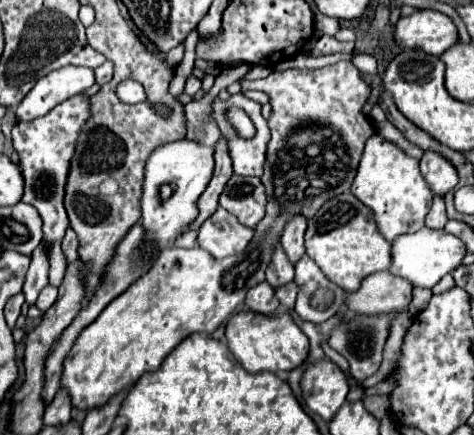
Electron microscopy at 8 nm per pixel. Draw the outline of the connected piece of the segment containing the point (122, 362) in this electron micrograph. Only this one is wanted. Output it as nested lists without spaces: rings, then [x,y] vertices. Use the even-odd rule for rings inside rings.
[[[340,60],[332,66],[324,66],[318,70],[284,70],[284,72],[272,72],[270,76],[262,80],[240,80],[242,90],[260,90],[270,96],[272,114],[268,118],[268,128],[272,132],[272,138],[268,142],[266,150],[266,162],[264,162],[264,174],[262,184],[266,190],[266,216],[256,224],[254,238],[250,240],[248,248],[242,254],[226,256],[226,258],[212,258],[202,248],[166,248],[160,252],[154,266],[136,282],[128,286],[106,310],[78,336],[74,348],[66,356],[64,362],[64,374],[62,374],[62,386],[72,396],[72,406],[78,410],[92,410],[106,400],[110,400],[118,390],[124,386],[136,382],[142,374],[156,370],[166,354],[170,354],[182,338],[188,338],[190,334],[212,334],[232,310],[244,302],[246,292],[260,282],[264,282],[264,272],[272,260],[272,254],[276,250],[276,244],[280,242],[280,236],[284,234],[286,224],[294,216],[312,218],[322,204],[326,204],[330,198],[350,190],[352,180],[356,176],[364,144],[370,136],[376,134],[374,122],[370,116],[362,112],[362,106],[366,104],[370,96],[370,86],[362,80],[360,72],[346,60]]]

